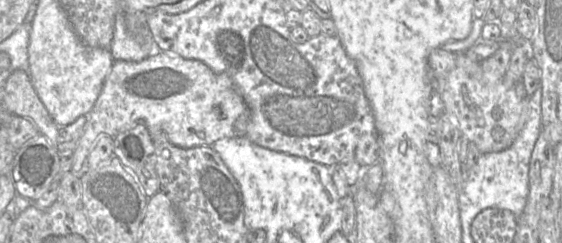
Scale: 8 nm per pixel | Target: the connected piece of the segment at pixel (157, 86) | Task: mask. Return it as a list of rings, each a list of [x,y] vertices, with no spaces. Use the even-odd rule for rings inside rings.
[[[155,51],[140,62],[113,61],[103,88],[92,110],[86,116],[84,132],[73,151],[71,169],[74,174],[80,175],[86,169],[87,157],[95,142],[103,134],[114,138],[123,131],[144,125],[152,140],[154,137],[165,137],[171,144],[180,148],[211,146],[222,138],[244,137],[250,120],[250,110],[228,74],[215,73],[199,60]]]

